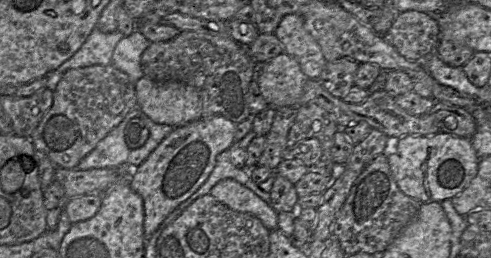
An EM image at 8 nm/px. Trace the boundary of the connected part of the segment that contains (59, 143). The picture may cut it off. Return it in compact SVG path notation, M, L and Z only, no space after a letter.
M112 64L67 70L53 92L53 103L30 139L56 168L75 169L125 116L136 107L135 84Z

